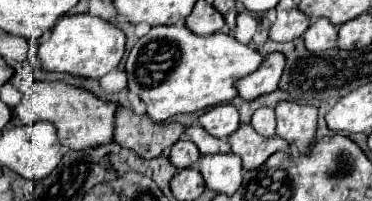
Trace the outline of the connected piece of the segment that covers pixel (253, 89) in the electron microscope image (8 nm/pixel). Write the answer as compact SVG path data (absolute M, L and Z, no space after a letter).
M282 53L268 55L254 73L250 73L248 77L242 77L242 81L238 81L238 85L236 85L238 97L252 101L260 95L276 91L280 75L284 71L284 63L286 63L286 59Z

